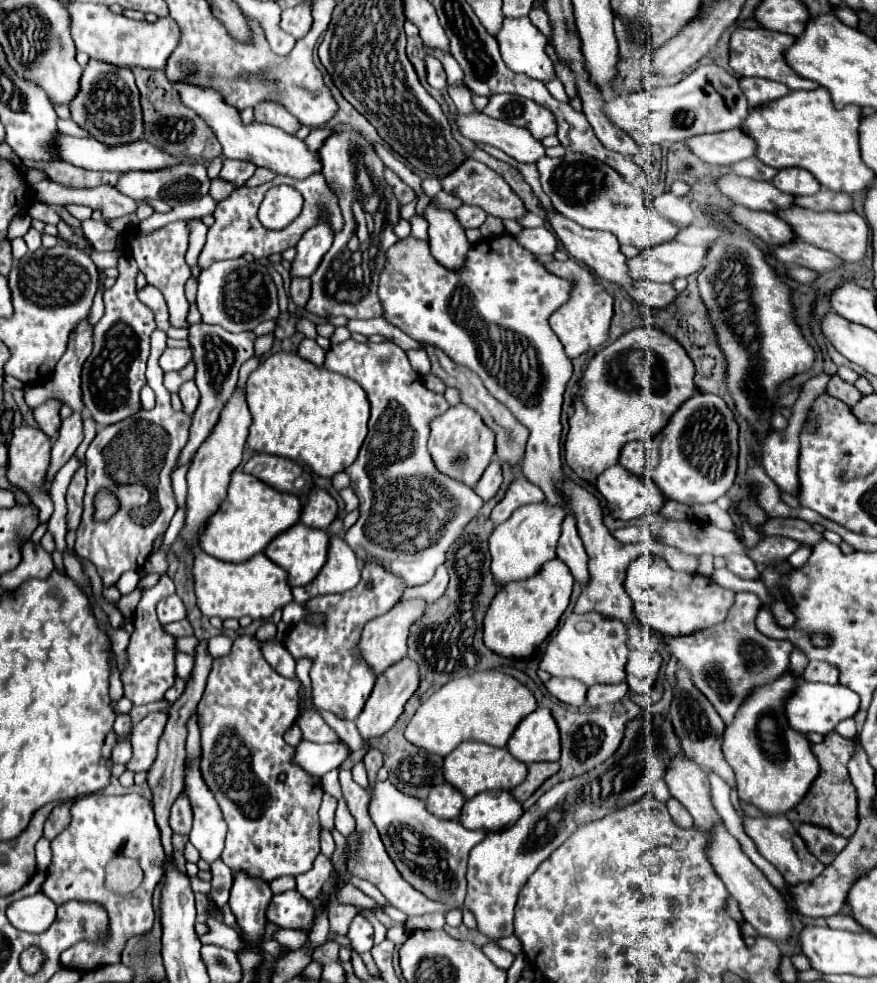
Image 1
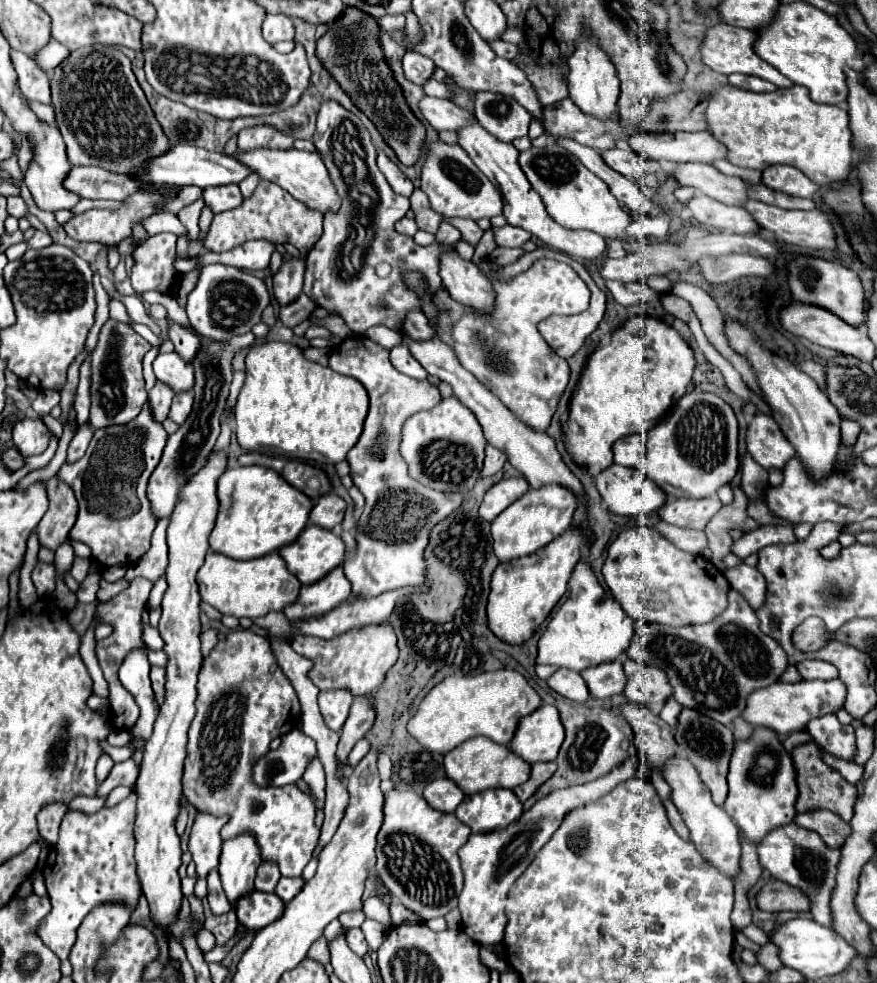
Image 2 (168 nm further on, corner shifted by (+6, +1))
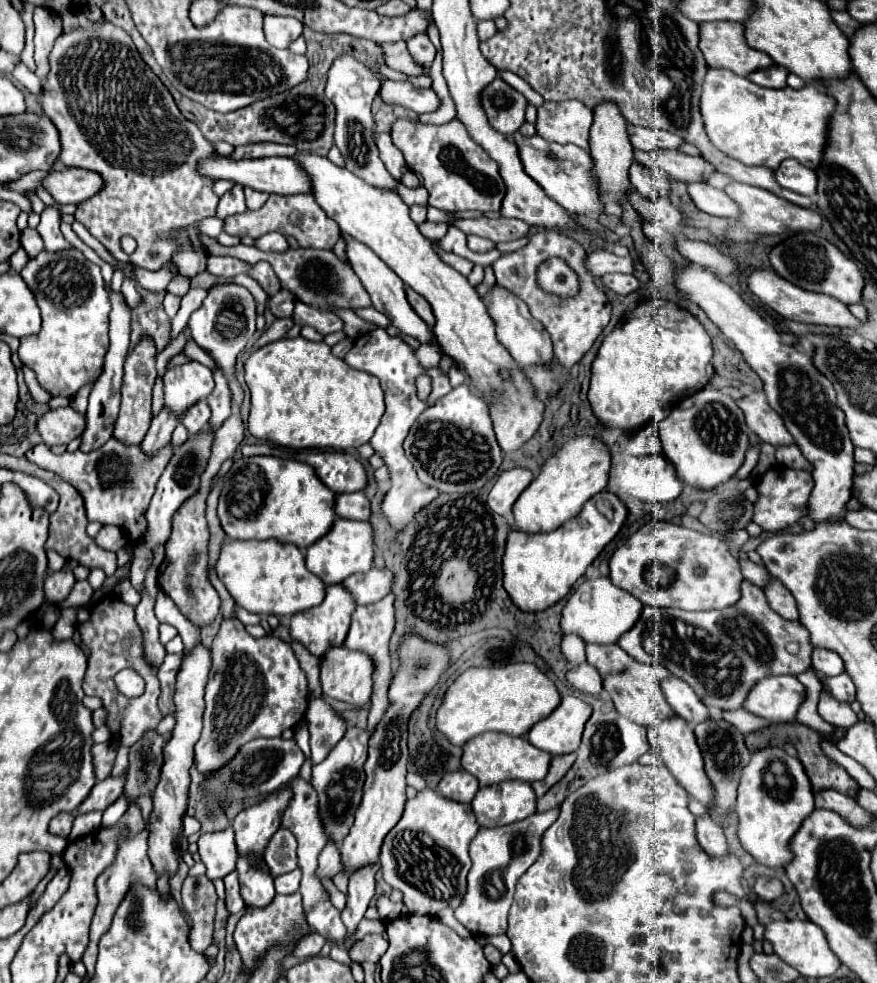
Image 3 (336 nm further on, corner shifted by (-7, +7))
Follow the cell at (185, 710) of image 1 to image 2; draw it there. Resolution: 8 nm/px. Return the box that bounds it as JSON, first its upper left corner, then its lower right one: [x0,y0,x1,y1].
[201,629,217,657]

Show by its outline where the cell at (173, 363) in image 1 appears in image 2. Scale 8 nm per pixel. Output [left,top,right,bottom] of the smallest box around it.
[153,351,193,393]

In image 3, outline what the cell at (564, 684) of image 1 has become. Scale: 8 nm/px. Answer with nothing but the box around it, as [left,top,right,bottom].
[566,663,602,695]

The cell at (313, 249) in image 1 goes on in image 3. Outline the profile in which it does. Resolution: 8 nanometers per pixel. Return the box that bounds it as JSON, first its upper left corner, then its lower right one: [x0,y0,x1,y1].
[268,289,296,317]

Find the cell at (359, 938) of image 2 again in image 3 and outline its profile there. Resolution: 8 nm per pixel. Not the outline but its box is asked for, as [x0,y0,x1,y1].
[348,935,388,963]

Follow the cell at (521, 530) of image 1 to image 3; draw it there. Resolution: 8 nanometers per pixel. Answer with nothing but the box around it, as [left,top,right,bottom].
[514,437,610,533]

